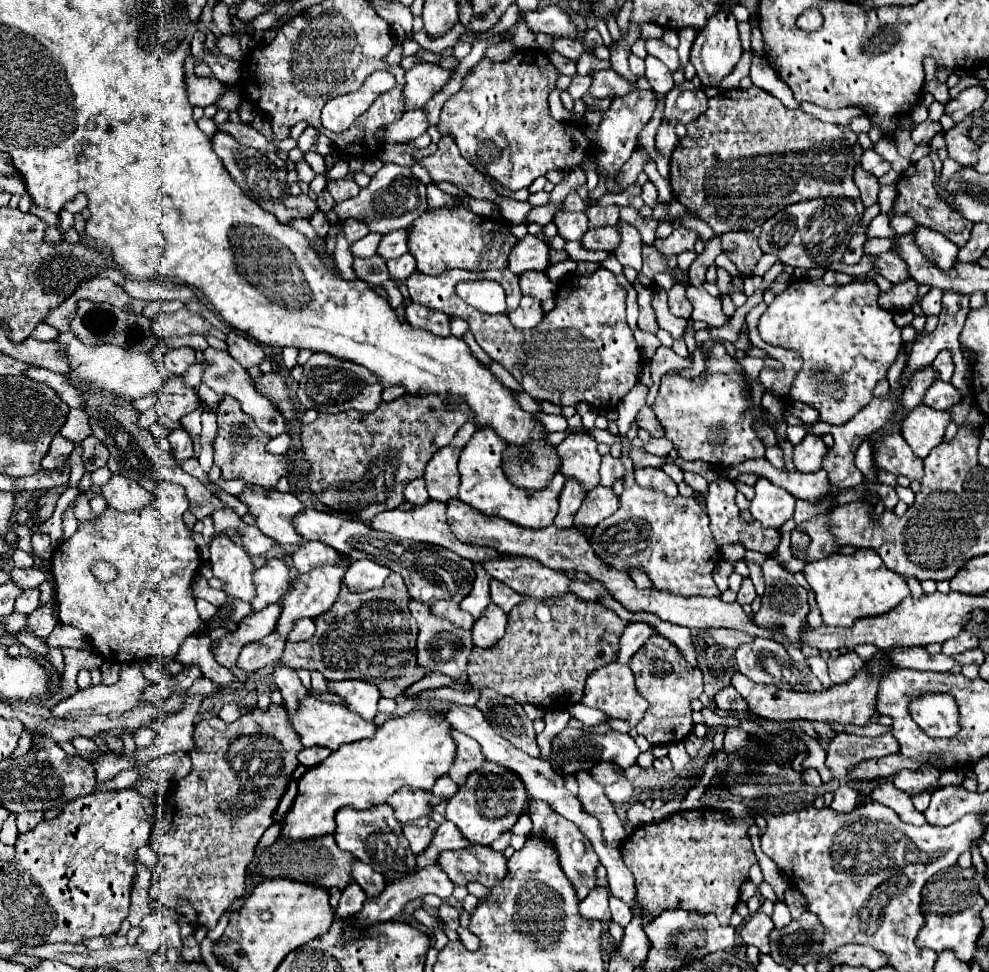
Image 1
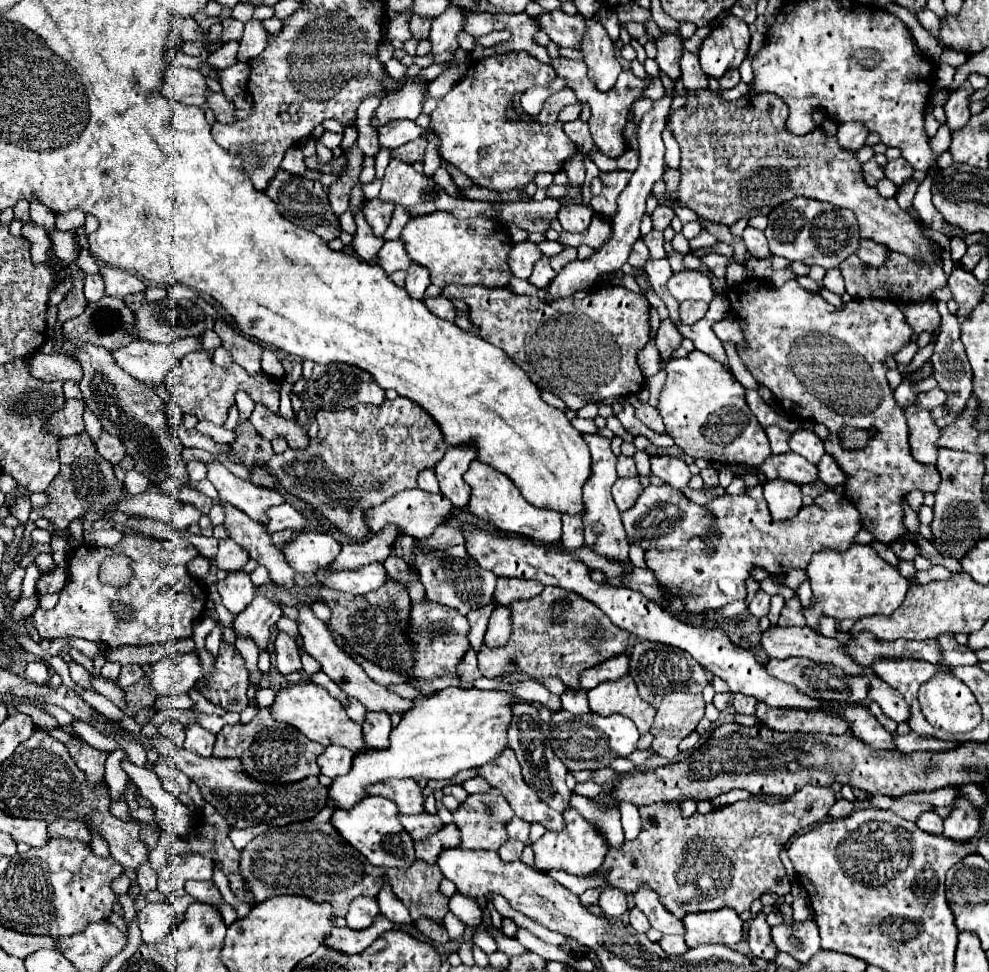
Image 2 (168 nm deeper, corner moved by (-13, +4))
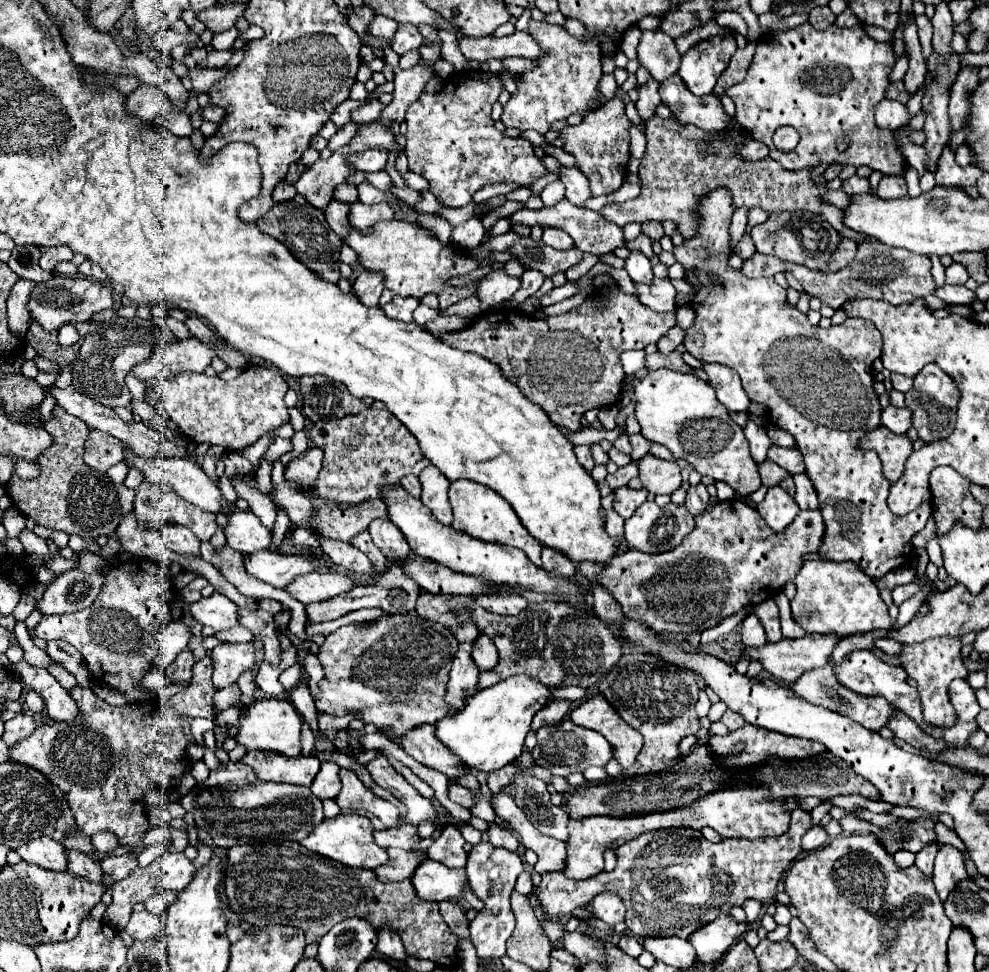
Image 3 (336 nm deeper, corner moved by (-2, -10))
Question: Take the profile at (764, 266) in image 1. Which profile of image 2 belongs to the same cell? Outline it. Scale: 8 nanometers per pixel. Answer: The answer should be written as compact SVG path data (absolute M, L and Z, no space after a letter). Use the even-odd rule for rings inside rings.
M702 227L699 235L689 241L689 245L692 249L697 250L702 247L712 247L717 242L717 239L710 234L705 227Z

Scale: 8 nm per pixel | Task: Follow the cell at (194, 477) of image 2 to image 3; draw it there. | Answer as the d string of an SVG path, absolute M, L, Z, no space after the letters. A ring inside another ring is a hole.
M147 480L141 482L141 486L135 490L135 516L139 522L147 522L149 528L163 528L163 524L169 524L169 522L177 522L177 524L185 524L187 528L193 530L193 534L199 538L199 540L209 540L215 530L217 530L217 524L215 524L215 514L211 512L203 512L201 508L197 508L195 504L183 500L173 488L165 486L165 484L151 484Z

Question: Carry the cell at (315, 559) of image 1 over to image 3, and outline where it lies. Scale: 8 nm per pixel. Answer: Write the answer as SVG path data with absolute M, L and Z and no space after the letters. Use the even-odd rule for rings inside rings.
M259 550L255 554L247 554L245 560L245 570L251 576L275 588L287 588L295 578L305 576L315 568L315 558L311 554L279 554Z

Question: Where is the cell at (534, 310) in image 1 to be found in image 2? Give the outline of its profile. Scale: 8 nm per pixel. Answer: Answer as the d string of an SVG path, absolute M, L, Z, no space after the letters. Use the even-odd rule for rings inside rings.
M666 92L666 96L662 96L660 100L654 100L652 108L642 116L640 122L640 130L638 130L638 150L640 150L640 166L638 170L632 174L628 186L624 188L624 192L618 196L618 210L616 216L612 218L612 236L608 238L608 242L602 244L602 248L594 250L594 254L586 260L574 260L570 264L566 264L562 268L562 272L558 272L558 276L554 278L554 282L550 284L548 290L540 290L538 298L548 300L548 298L566 298L570 294L574 294L576 290L590 290L592 284L598 280L598 276L602 274L612 274L616 270L622 268L622 264L626 264L628 254L632 250L632 244L640 238L640 220L644 216L646 210L646 198L652 192L652 186L656 180L662 178L664 172L664 142L662 142L662 130L666 126L666 116L670 112L672 106L672 98L676 94L674 92Z

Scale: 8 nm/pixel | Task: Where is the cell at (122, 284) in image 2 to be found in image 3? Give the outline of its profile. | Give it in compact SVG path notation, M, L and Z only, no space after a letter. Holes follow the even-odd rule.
M53 276L47 282L39 282L33 292L31 292L31 300L27 304L31 316L47 330L57 330L63 324L79 324L79 322L87 322L91 320L93 314L111 308L113 306L113 292L111 288L107 288L105 284L91 280L91 278L61 278L61 276Z

